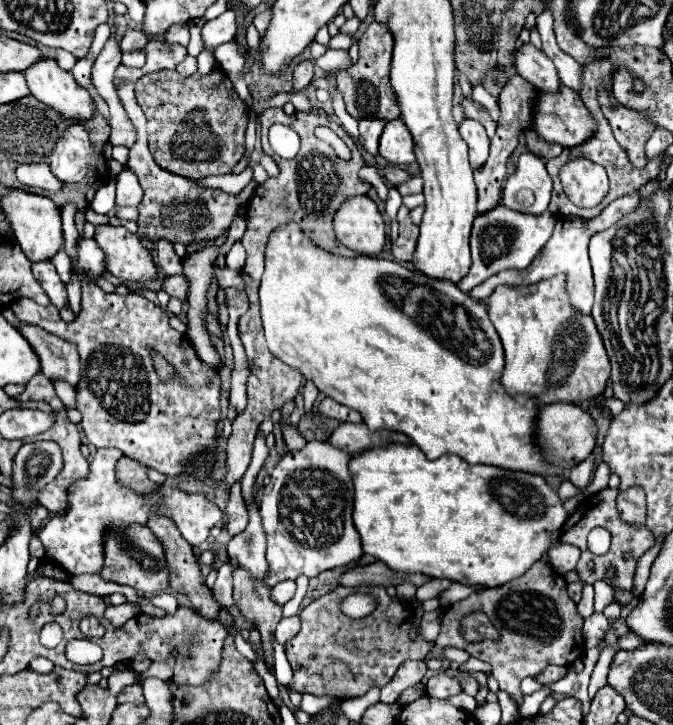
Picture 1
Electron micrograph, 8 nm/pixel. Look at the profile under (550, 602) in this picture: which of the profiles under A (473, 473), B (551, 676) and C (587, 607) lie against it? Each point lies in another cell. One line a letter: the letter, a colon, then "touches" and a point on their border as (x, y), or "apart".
A: touches (513, 579)
B: touches (550, 665)
C: touches (578, 611)

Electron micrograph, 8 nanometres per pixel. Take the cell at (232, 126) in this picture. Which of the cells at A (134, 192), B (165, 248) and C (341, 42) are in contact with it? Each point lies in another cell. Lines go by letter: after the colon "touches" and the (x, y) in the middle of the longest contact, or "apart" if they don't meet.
A: apart
B: apart
C: apart

